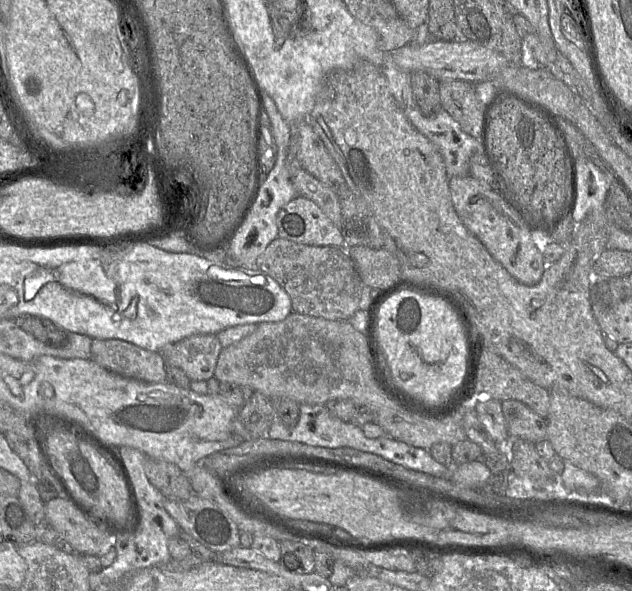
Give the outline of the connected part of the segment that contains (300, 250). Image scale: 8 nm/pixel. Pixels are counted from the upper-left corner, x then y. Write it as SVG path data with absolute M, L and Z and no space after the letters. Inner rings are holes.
M278 237L257 258L256 266L286 291L293 312L332 321L348 321L359 309L364 285L348 248L310 246Z

